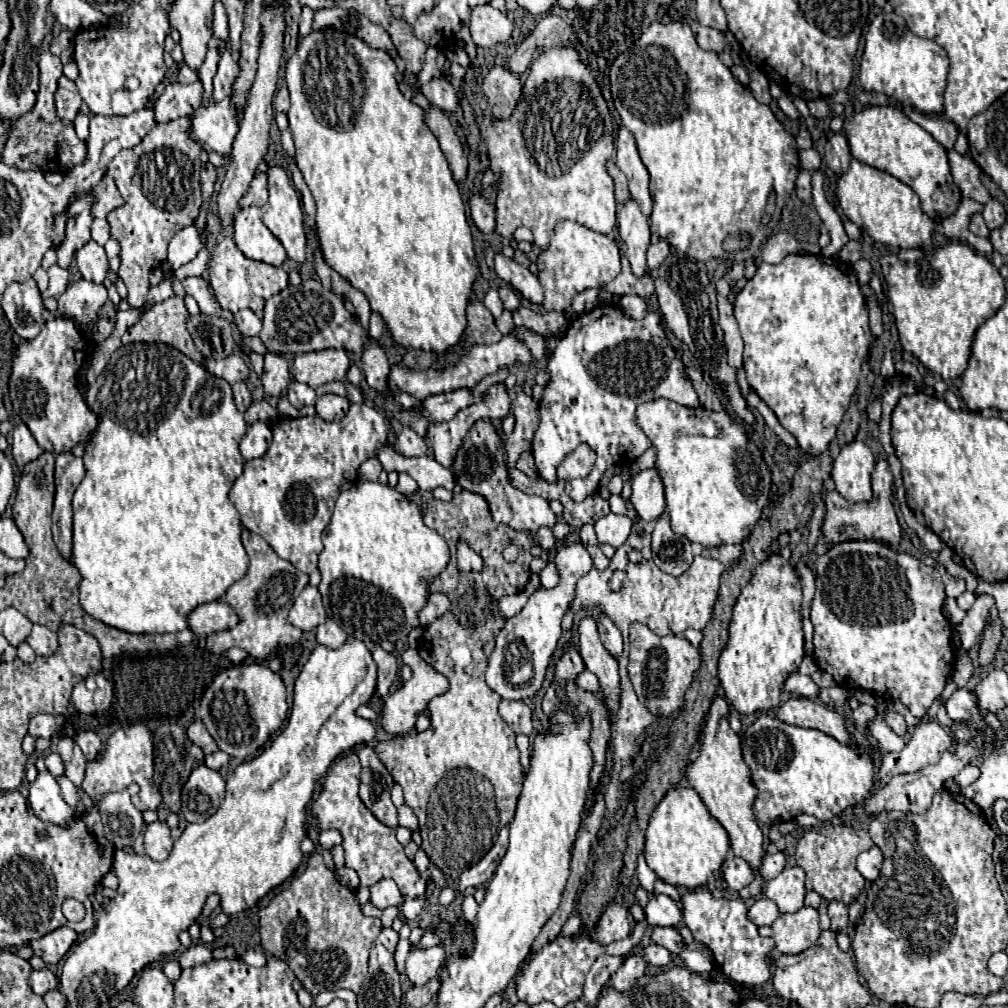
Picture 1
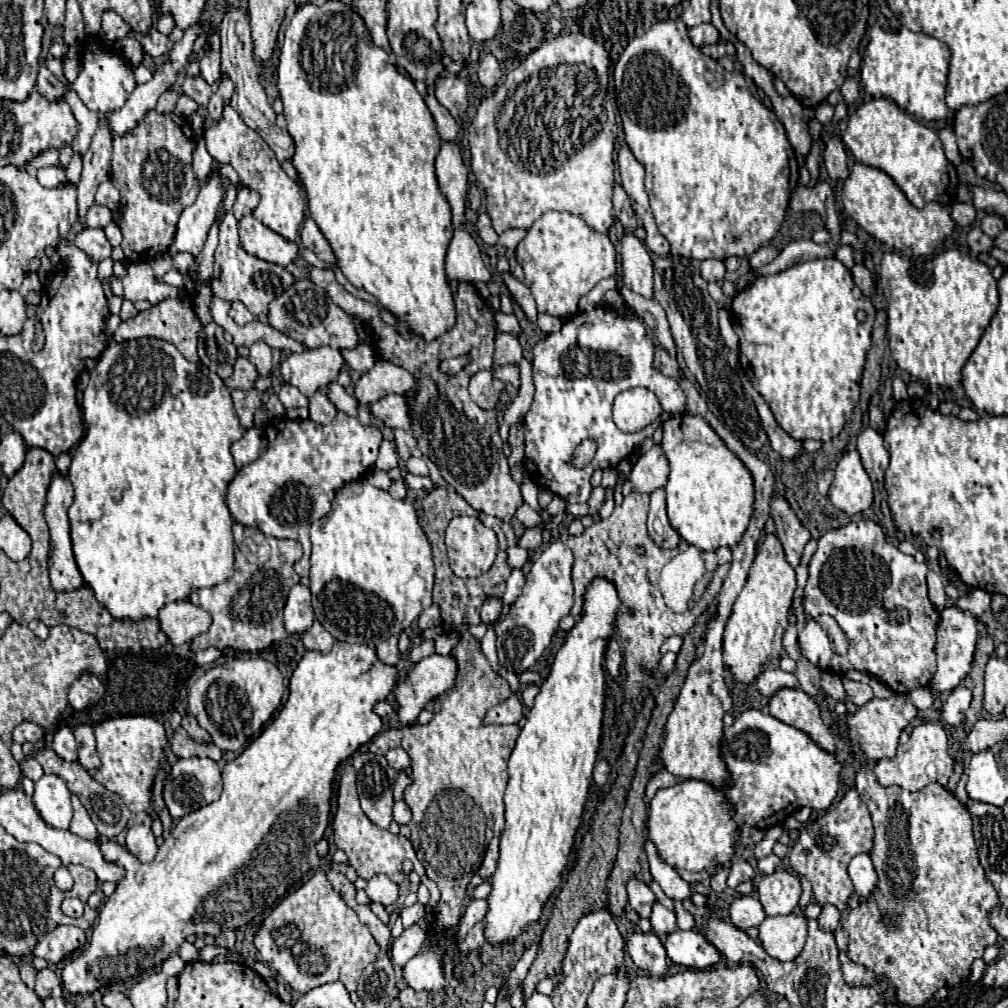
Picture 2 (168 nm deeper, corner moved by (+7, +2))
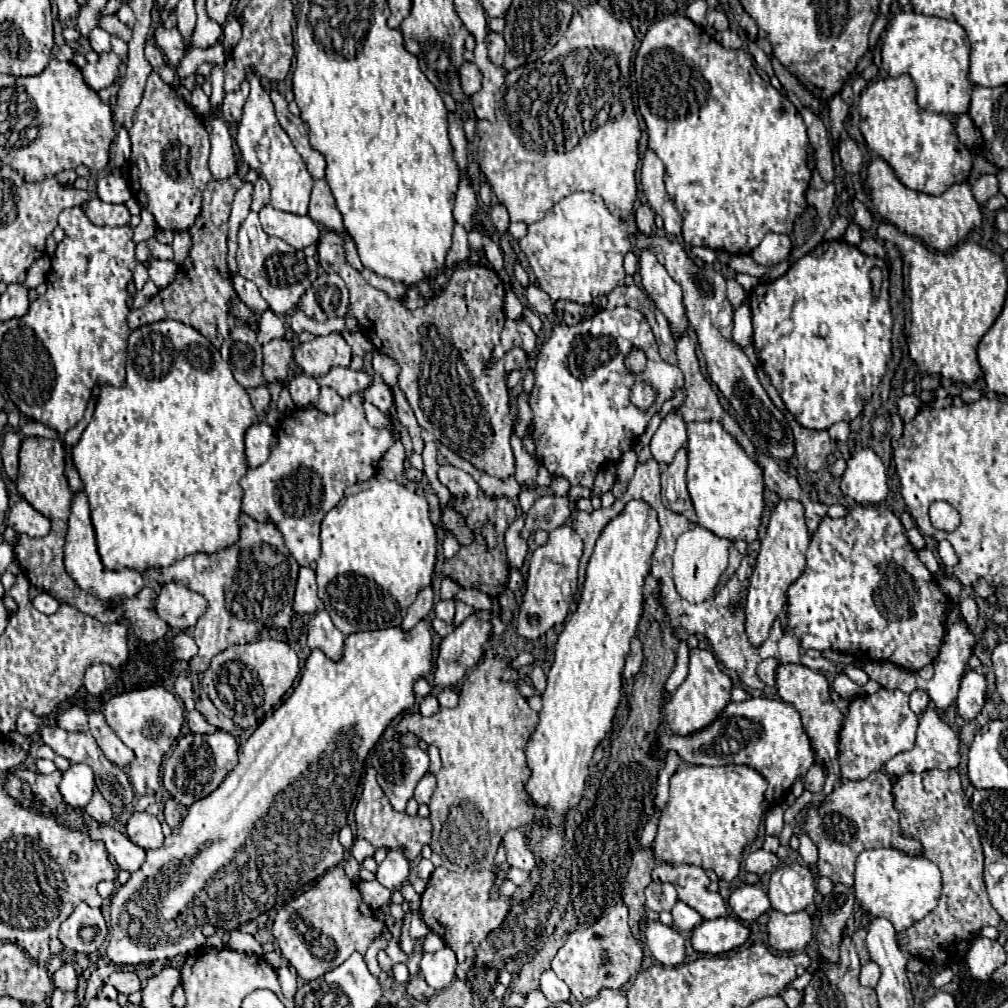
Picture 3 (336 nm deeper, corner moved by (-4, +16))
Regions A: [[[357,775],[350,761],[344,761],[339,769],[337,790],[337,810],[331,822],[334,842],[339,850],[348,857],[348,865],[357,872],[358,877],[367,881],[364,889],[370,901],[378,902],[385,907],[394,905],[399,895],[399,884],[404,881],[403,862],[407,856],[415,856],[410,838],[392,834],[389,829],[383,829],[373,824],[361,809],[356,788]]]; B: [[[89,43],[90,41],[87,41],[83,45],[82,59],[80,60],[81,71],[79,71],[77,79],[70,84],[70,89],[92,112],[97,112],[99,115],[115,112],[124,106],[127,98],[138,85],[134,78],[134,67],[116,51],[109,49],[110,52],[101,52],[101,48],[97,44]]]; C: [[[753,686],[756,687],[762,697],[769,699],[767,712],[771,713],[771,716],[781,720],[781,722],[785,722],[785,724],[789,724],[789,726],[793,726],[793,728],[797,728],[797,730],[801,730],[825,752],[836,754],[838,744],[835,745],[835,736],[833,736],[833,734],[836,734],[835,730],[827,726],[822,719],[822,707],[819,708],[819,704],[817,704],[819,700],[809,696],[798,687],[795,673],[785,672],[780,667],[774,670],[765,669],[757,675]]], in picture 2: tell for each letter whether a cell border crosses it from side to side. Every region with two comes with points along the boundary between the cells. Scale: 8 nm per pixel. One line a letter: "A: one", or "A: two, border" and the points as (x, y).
A: two, border (367, 881), (375, 873), (384, 873), (397, 885)
B: one
C: two, border (798, 687), (781, 687), (770, 699)

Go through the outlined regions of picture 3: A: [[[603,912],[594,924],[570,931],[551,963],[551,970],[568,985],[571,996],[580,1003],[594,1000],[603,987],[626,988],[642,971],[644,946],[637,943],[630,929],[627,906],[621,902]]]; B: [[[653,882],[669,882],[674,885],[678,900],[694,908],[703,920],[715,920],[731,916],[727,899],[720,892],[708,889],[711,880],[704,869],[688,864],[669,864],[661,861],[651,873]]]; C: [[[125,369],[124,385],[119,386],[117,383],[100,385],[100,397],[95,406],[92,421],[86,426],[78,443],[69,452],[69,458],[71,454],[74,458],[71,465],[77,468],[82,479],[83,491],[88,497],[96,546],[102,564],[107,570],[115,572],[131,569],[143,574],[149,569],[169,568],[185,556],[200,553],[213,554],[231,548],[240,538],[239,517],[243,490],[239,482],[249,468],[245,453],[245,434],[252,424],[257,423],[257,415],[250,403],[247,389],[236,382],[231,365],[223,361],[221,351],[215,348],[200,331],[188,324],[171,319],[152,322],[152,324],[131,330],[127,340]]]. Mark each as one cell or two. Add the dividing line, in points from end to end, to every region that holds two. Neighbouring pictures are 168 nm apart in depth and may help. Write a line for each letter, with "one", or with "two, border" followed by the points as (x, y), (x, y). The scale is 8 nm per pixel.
A: one
B: one
C: one

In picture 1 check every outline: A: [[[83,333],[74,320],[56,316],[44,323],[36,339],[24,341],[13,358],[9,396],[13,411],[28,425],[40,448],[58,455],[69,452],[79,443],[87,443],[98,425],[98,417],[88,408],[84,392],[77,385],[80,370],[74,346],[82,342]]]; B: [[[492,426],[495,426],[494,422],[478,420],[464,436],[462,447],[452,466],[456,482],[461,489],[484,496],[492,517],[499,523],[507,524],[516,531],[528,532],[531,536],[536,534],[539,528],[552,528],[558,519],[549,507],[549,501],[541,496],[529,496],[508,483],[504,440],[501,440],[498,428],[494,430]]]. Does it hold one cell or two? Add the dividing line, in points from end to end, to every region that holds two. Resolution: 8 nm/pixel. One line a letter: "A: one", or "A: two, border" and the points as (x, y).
A: one
B: one

